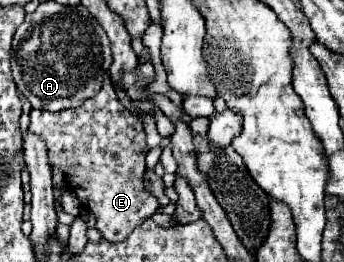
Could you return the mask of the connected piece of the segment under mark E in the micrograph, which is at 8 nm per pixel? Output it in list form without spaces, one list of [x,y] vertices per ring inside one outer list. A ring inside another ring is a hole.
[[[108,75],[104,77],[102,89],[78,109],[60,113],[32,109],[30,131],[44,137],[50,165],[62,169],[68,187],[78,195],[82,205],[96,215],[96,229],[104,239],[122,241],[134,227],[156,213],[158,199],[150,195],[142,183],[148,153],[142,123],[118,101]]]

